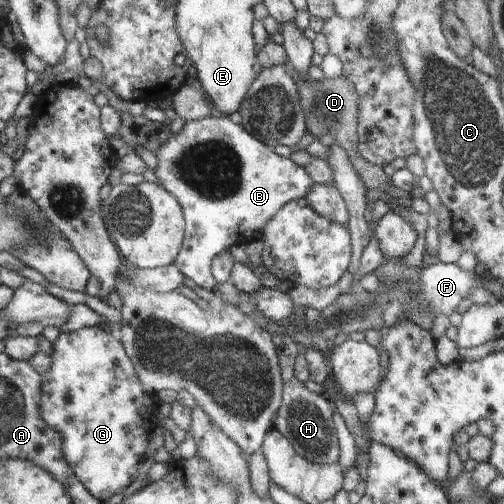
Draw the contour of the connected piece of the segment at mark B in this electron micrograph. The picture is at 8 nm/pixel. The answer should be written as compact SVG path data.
M216 112L207 118L186 122L178 134L174 134L164 146L156 150L155 155L158 158L158 168L154 173L159 186L178 200L185 219L184 239L174 266L184 277L210 291L217 284L211 274L212 260L220 252L232 249L235 245L246 245L252 238L260 236L264 224L282 206L306 198L308 190L314 186L304 167L297 166L289 158L278 156L274 149L253 138L240 124L235 124L230 116Z

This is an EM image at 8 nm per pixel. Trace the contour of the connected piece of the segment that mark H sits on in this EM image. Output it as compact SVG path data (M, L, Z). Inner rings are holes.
M295 377L284 384L282 405L273 420L273 429L279 431L294 448L294 451L312 464L336 464L340 457L338 436L333 423L334 405L322 395L304 388L304 383Z

